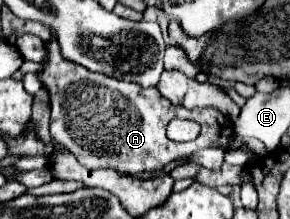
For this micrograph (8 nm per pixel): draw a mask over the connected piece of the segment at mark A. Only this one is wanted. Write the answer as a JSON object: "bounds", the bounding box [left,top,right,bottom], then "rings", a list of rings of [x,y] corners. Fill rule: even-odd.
{"bounds":[39,35,233,174],"rings":[[[53,35],[46,46],[49,56],[39,80],[43,80],[43,86],[51,98],[51,136],[85,168],[113,168],[121,173],[135,174],[145,170],[161,170],[171,160],[187,158],[191,152],[203,148],[227,148],[233,126],[219,110],[187,110],[171,104],[155,88],[141,88],[139,84],[89,72],[59,54],[59,44]],[[173,118],[199,122],[201,134],[190,142],[171,142],[165,136],[165,128]]]}

